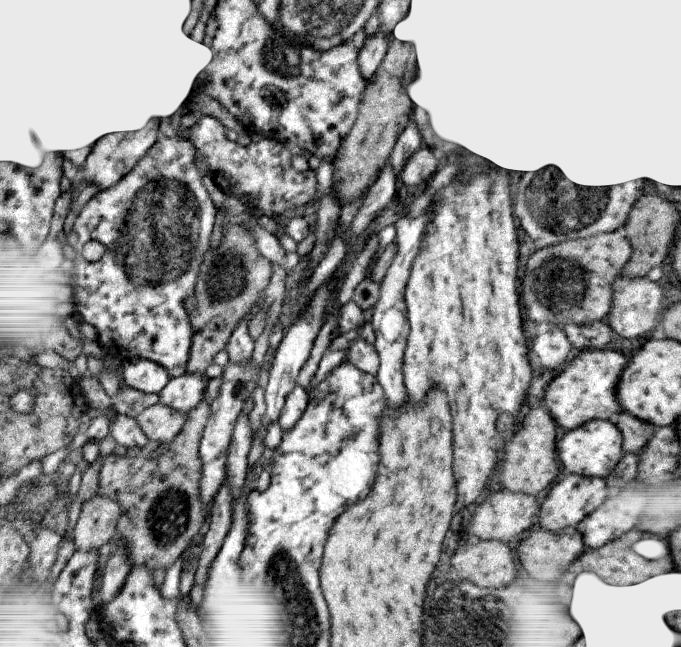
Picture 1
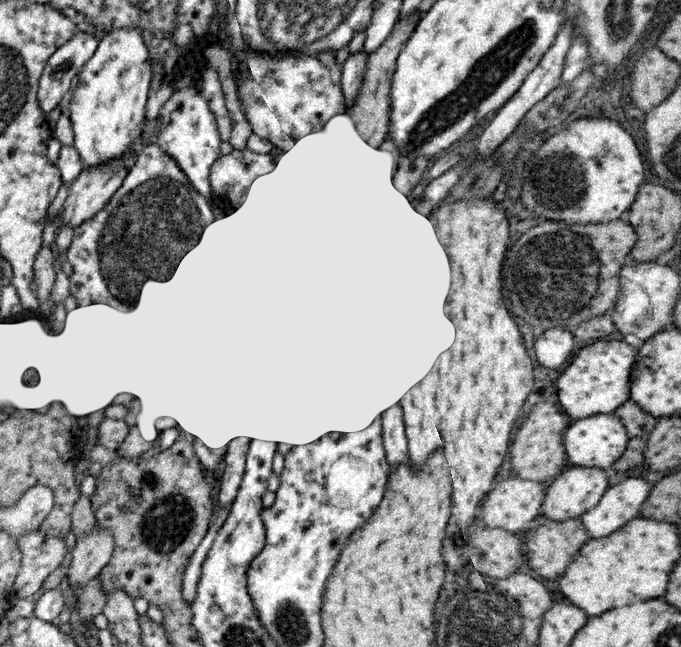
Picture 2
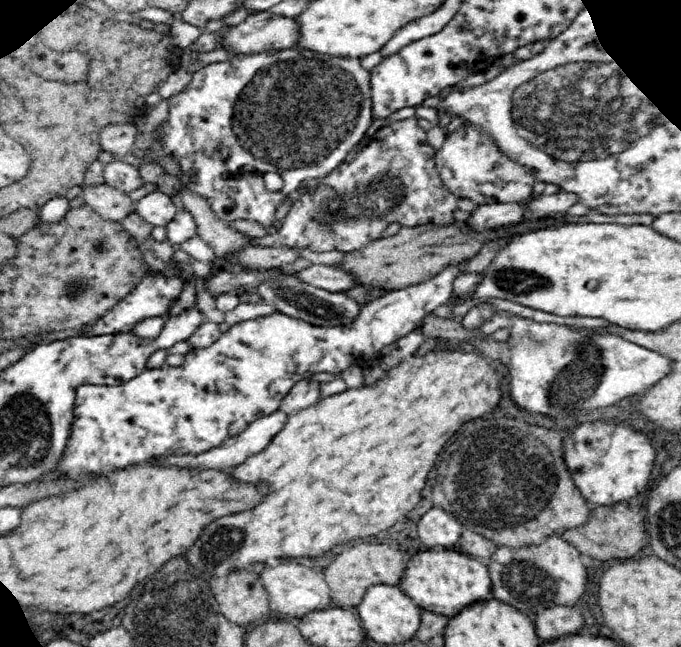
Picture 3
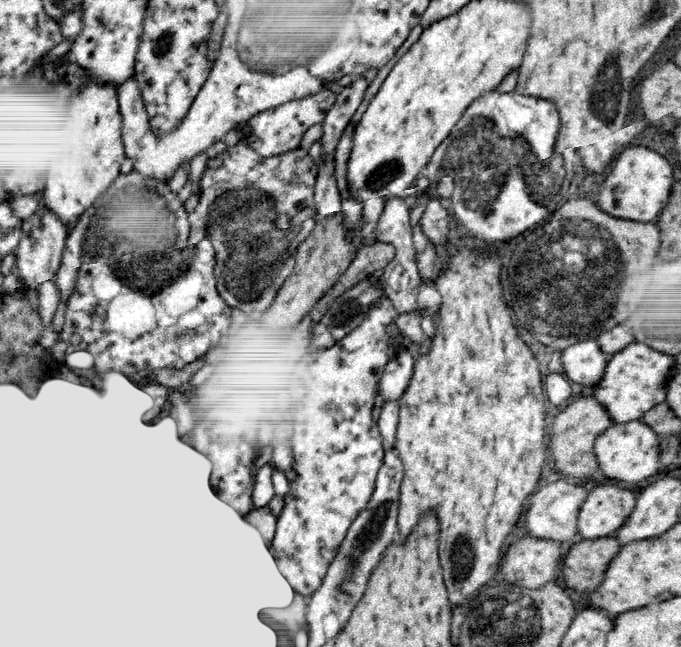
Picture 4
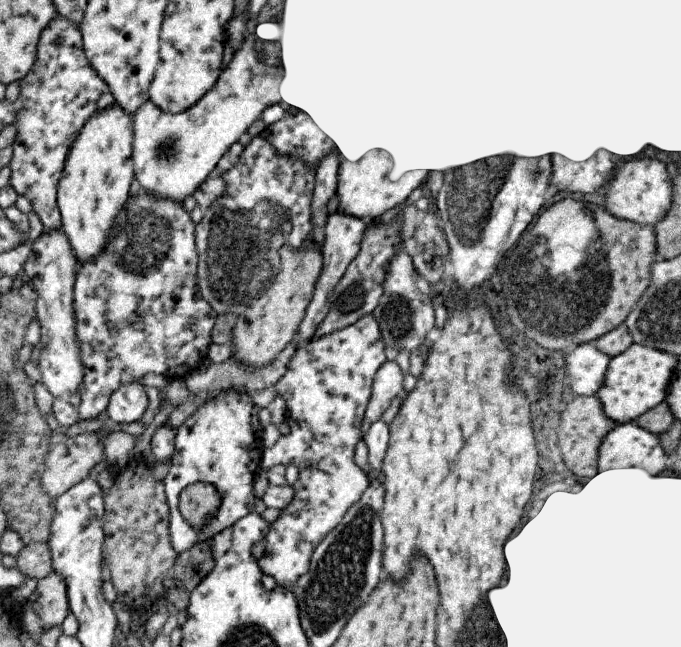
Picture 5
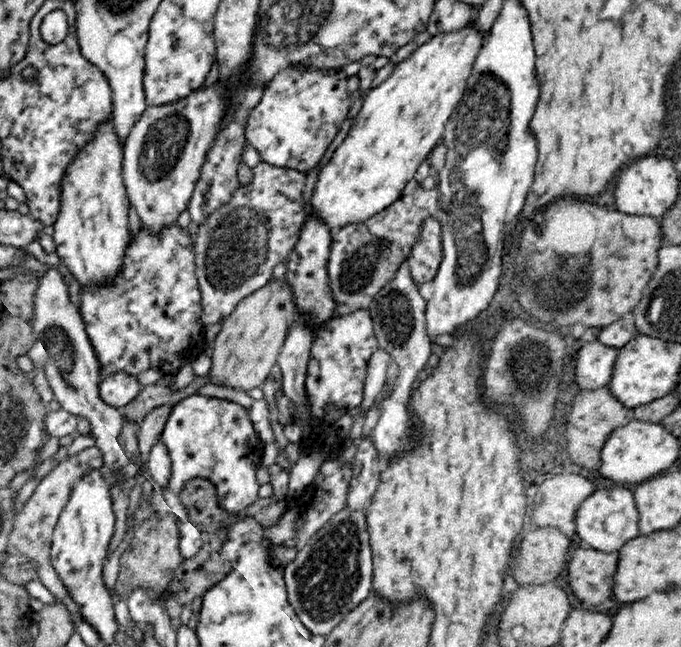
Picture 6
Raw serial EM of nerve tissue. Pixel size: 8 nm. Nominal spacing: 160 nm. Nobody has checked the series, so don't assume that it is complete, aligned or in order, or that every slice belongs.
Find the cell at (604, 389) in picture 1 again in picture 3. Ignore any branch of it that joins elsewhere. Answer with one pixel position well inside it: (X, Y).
(443, 581)

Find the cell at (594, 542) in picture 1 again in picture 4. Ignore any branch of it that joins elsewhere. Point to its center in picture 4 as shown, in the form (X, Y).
(658, 506)

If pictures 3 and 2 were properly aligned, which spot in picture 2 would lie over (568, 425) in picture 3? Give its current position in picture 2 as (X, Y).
(551, 187)

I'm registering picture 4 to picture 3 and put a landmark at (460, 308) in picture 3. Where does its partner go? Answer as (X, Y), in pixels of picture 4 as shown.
(408, 214)

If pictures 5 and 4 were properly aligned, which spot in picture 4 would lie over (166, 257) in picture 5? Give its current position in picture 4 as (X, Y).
(177, 254)

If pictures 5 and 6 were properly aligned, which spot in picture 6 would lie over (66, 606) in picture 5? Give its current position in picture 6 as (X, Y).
(73, 613)

